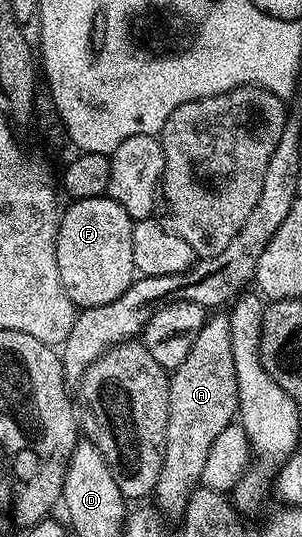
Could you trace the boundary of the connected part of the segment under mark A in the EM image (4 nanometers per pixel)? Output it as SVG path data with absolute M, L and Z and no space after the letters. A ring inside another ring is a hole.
M215 313L208 318L207 322L203 324L201 333L197 333L197 341L193 341L193 349L189 349L189 357L185 357L185 361L181 361L181 365L177 365L177 369L170 372L169 382L167 384L169 389L169 413L167 414L167 428L165 429L165 449L163 450L163 464L161 465L161 473L159 480L153 492L154 506L158 507L164 516L167 515L171 519L178 520L185 513L185 505L187 499L191 496L193 488L202 480L203 469L205 467L205 457L209 457L209 449L213 445L213 441L221 433L221 429L225 429L228 425L236 422L239 413L239 397L237 395L237 373L233 367L233 345L229 337L229 321L227 315L223 313Z

